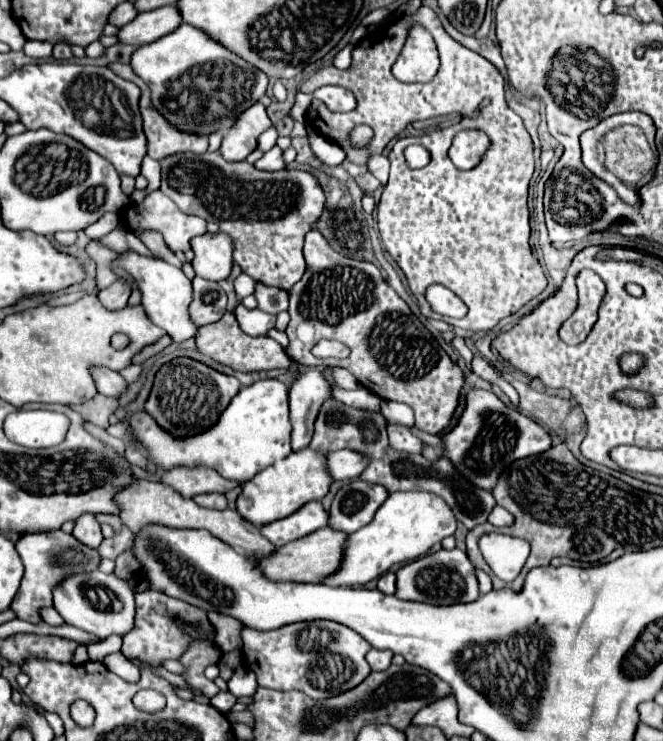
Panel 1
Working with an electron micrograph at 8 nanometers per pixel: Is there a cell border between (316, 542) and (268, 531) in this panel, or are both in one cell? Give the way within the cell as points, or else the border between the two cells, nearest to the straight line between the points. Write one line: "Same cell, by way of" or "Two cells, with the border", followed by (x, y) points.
Two cells, with the border (276, 548), (284, 547), (297, 539), (302, 539), (328, 526)

